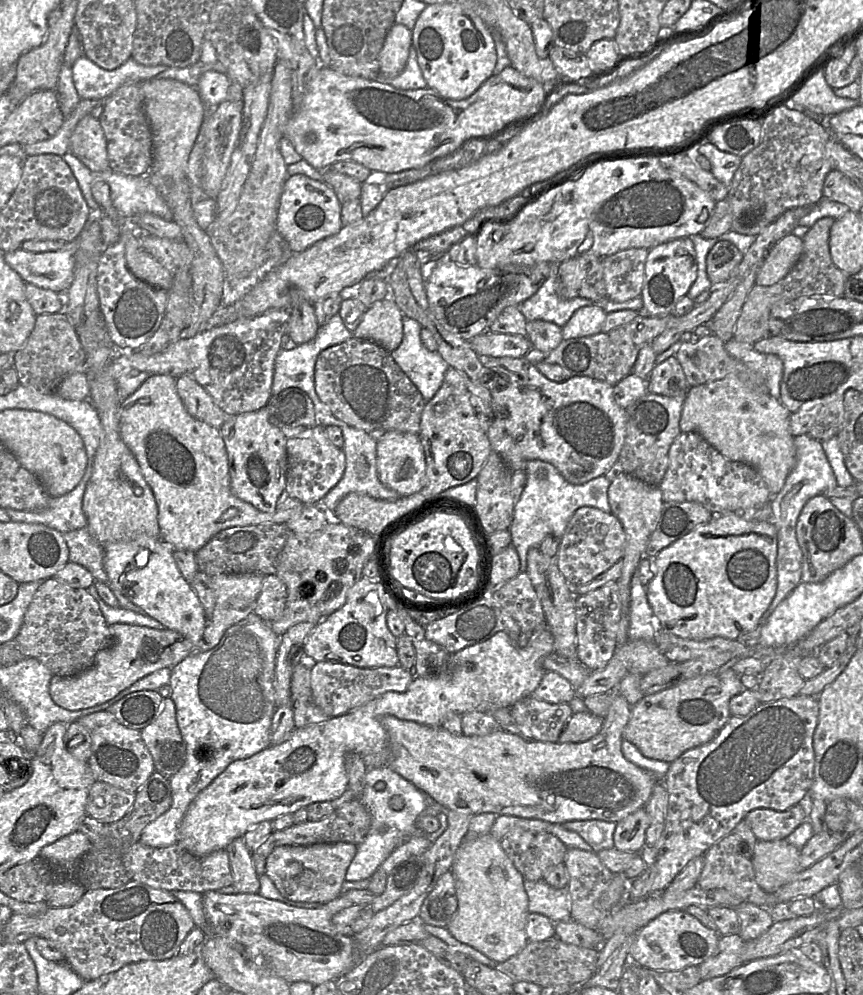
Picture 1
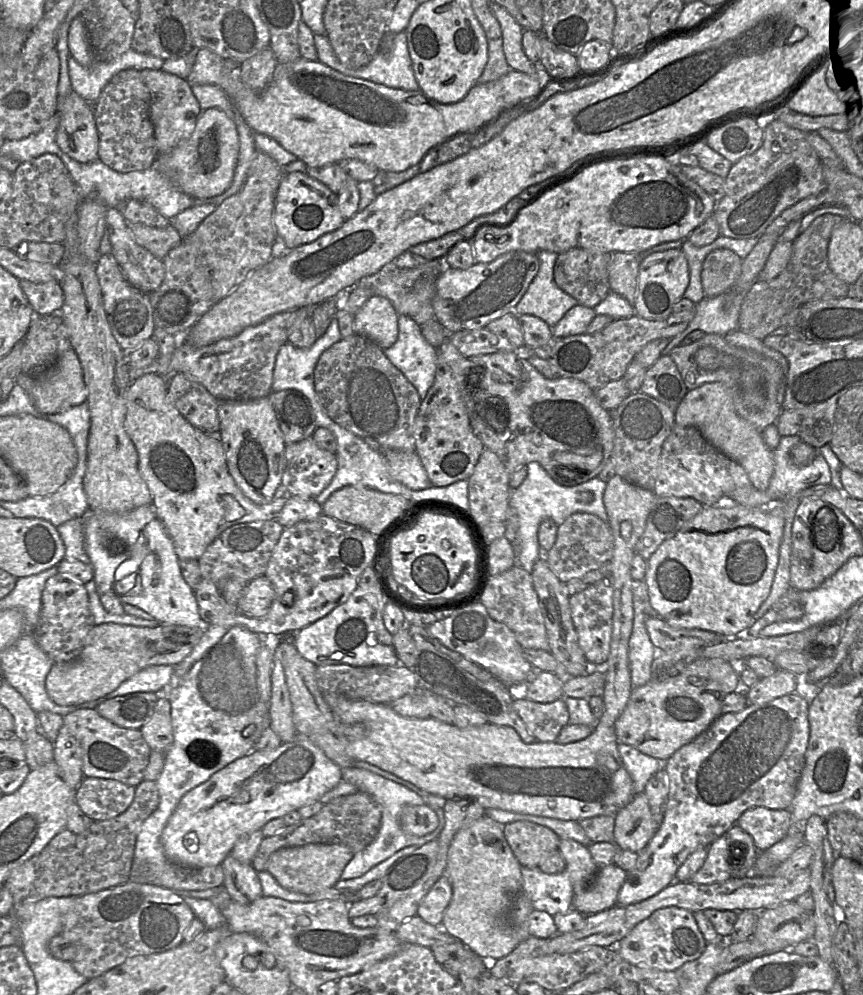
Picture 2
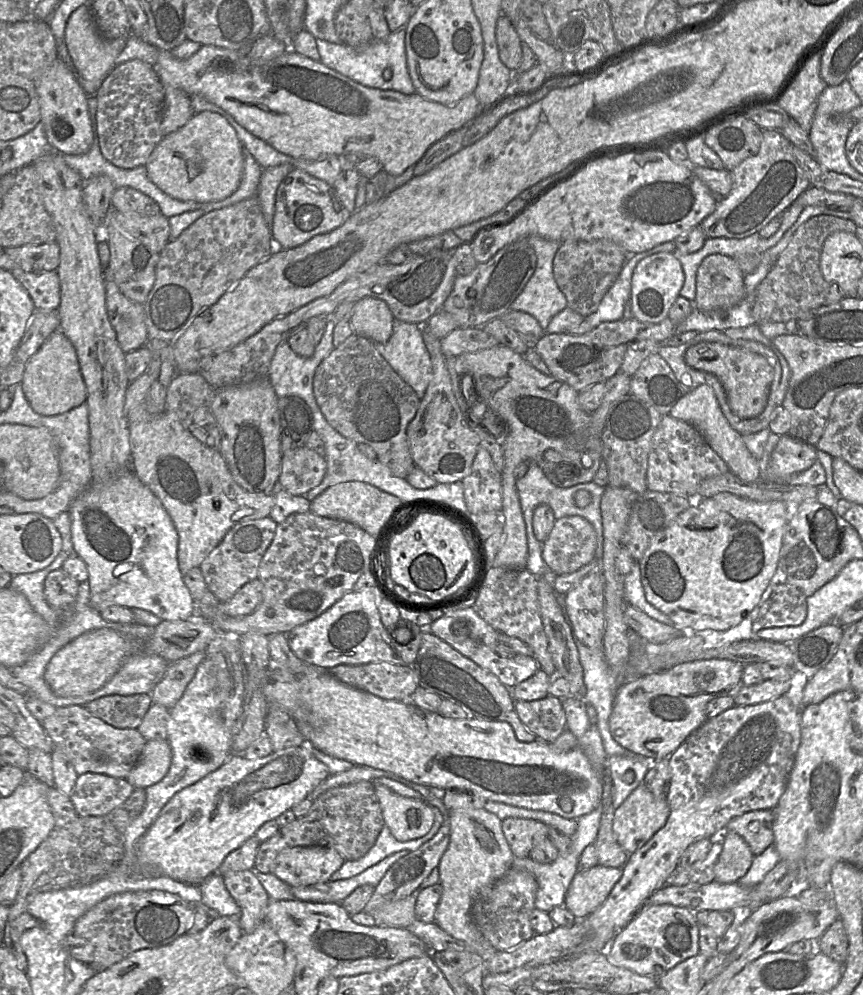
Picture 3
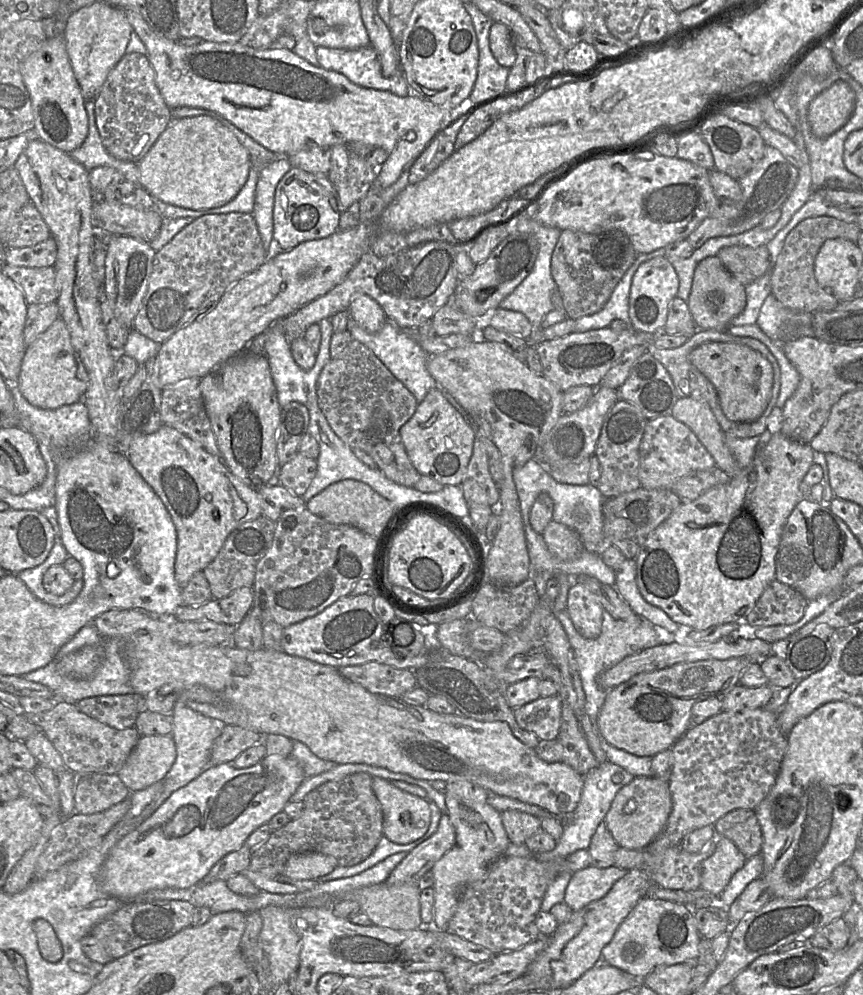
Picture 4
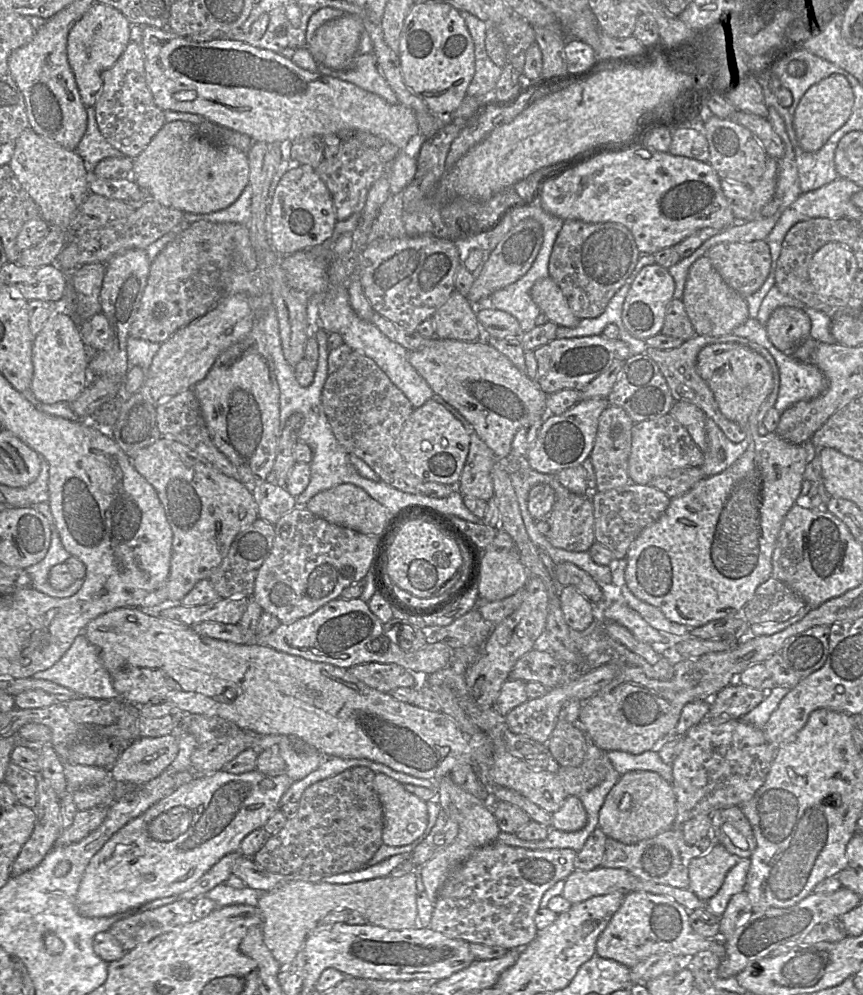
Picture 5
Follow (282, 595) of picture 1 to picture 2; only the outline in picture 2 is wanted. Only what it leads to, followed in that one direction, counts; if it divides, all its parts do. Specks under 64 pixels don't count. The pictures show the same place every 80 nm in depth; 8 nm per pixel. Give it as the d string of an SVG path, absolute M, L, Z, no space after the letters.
M262 575L245 586L236 604L236 609L247 616L261 617L268 613L273 599L272 584L265 575Z

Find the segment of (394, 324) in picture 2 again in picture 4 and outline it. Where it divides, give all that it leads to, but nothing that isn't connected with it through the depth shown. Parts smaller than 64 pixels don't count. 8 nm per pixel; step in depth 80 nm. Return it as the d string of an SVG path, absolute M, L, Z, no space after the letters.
M355 294L349 305L350 317L364 330L376 333L386 324L388 318L373 298L366 294Z

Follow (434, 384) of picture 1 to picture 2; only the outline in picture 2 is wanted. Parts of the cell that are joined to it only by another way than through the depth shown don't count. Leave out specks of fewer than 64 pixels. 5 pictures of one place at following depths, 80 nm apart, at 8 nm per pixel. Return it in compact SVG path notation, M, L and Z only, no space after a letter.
M399 315L398 329L396 342L384 353L423 399L435 379L438 349L426 341L421 326L411 317Z

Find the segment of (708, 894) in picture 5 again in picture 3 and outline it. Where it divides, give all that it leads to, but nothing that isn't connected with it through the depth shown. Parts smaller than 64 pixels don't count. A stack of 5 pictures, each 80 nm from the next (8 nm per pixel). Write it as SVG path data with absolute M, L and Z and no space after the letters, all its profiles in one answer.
M735 832L722 833L723 848L714 865L715 882L738 882L749 870L754 854L745 840Z

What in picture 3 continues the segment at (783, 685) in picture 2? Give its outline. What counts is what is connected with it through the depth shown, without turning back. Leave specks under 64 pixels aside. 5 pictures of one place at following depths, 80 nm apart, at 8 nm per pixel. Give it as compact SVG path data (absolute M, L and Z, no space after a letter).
M763 680L752 686L741 685L729 695L733 697L735 706L749 706L770 701L786 694L789 689L790 681Z

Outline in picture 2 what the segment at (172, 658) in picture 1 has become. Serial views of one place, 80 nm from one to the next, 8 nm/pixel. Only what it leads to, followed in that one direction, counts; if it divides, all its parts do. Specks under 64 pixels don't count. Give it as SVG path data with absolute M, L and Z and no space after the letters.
M116 623L95 625L76 660L53 663L46 677L46 690L50 698L61 706L96 700L146 667L177 665L191 653L203 632L204 628L180 625L159 624L153 628Z

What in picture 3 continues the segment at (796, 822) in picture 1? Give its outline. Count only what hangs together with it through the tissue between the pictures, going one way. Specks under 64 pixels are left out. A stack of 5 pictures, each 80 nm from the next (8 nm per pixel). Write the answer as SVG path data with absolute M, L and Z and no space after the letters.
M753 810L732 818L725 830L740 835L757 856L774 844L773 822L773 810Z

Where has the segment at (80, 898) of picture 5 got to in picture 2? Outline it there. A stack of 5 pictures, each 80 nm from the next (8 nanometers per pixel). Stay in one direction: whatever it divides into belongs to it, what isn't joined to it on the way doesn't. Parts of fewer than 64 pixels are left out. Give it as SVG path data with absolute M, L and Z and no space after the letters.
M299 734L294 741L282 743L274 750L254 750L229 763L181 798L162 832L165 855L169 861L187 867L220 865L241 838L261 830L272 819L318 801L342 780L341 768L312 741Z

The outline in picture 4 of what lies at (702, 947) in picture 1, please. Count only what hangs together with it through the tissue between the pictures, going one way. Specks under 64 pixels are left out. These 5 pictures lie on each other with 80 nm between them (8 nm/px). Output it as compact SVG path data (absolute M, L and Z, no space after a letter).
M645 896L621 923L611 941L602 949L603 963L643 979L657 967L696 960L701 936L694 910L685 904Z

